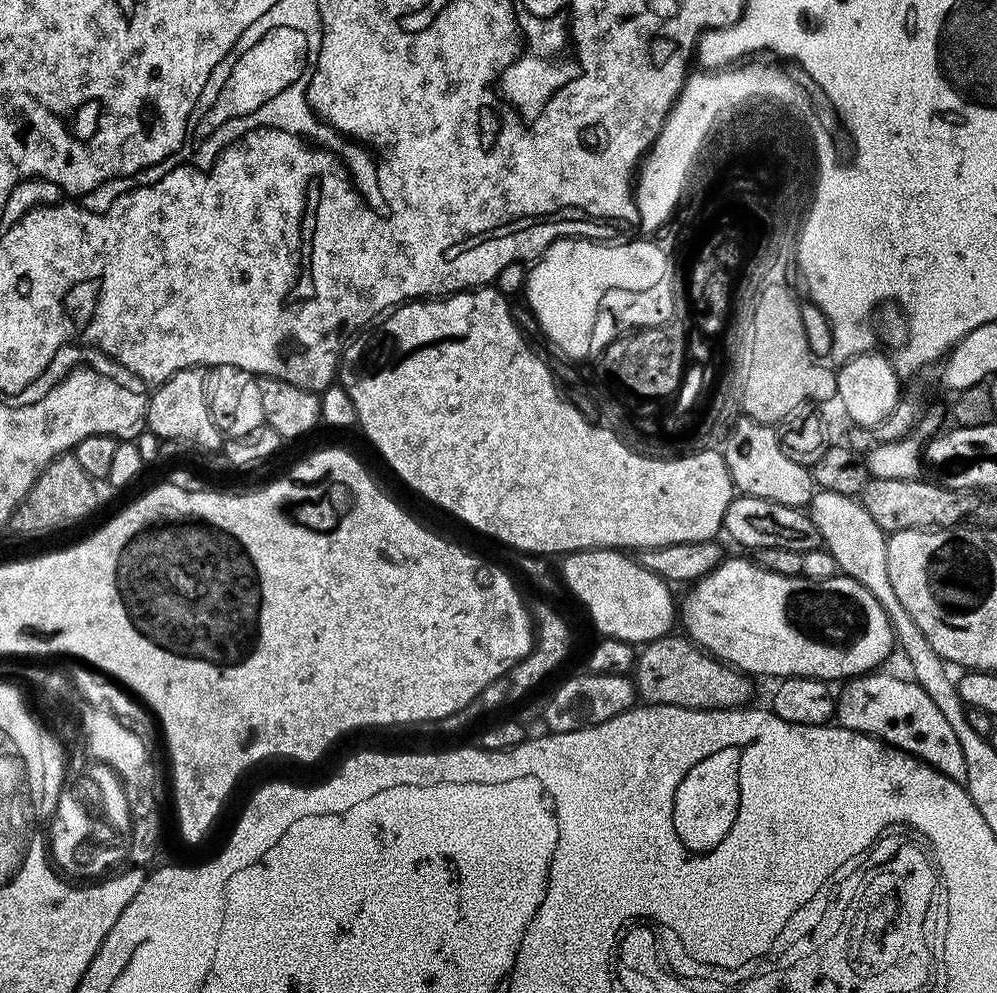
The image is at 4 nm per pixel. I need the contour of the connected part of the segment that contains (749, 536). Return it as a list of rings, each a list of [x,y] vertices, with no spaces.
[[[737,495],[730,502],[724,515],[723,531],[736,544],[755,550],[766,546],[778,546],[782,550],[794,550],[801,554],[813,552],[821,547],[822,541],[814,526],[811,515],[807,511],[782,506],[778,502],[770,502],[766,498]]]

